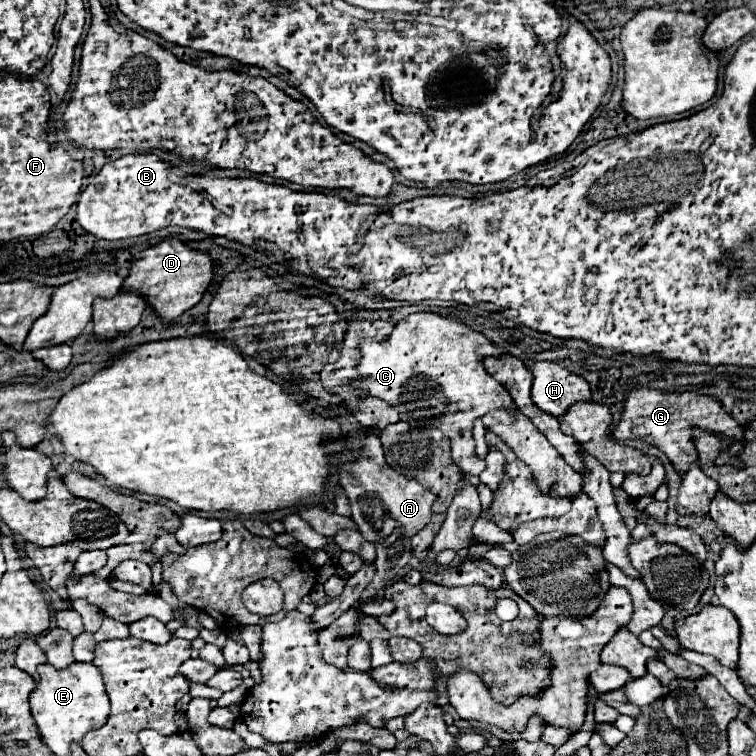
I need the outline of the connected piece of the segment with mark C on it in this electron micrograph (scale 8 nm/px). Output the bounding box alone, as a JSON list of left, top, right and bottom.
[348,313,514,475]

